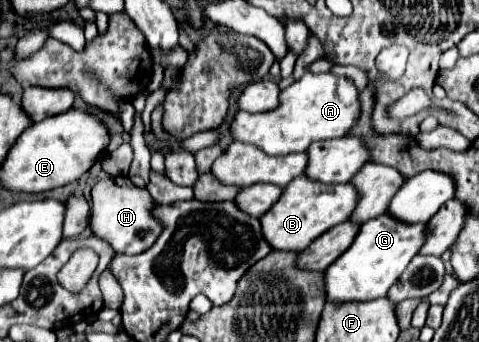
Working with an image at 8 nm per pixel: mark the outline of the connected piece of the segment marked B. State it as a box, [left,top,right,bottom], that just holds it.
[261,175,359,251]

